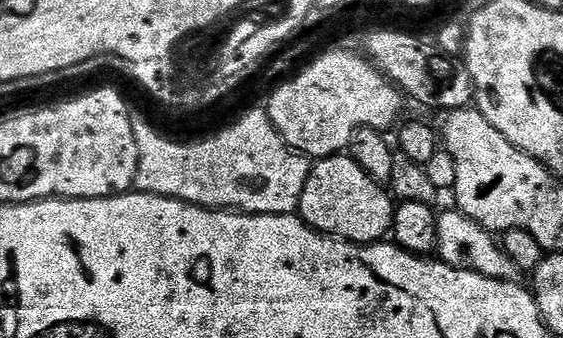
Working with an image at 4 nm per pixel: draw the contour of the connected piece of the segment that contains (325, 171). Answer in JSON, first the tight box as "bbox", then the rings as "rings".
{"bbox":[297,153,396,243],"rings":[[[340,153],[320,159],[312,166],[309,177],[305,181],[305,189],[301,189],[301,201],[297,214],[310,227],[314,227],[316,231],[322,231],[324,235],[347,239],[350,243],[378,243],[391,230],[396,206],[396,200],[384,184],[369,177],[369,173],[365,173],[365,169],[361,169],[361,165],[357,165],[357,161],[353,161],[350,154]]]}

